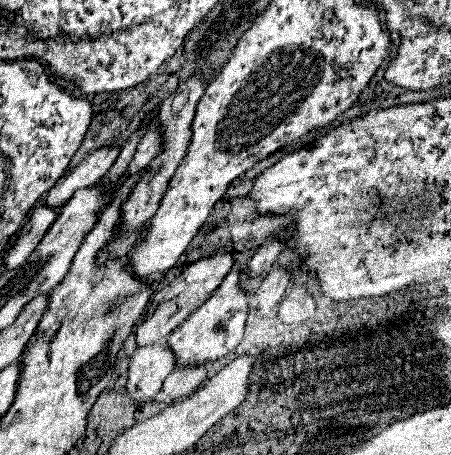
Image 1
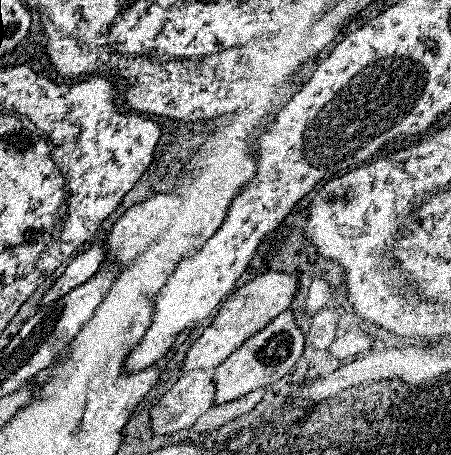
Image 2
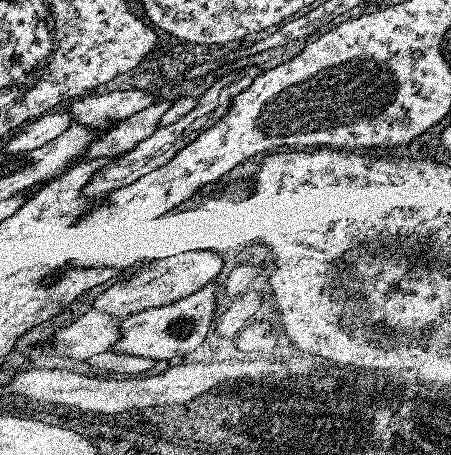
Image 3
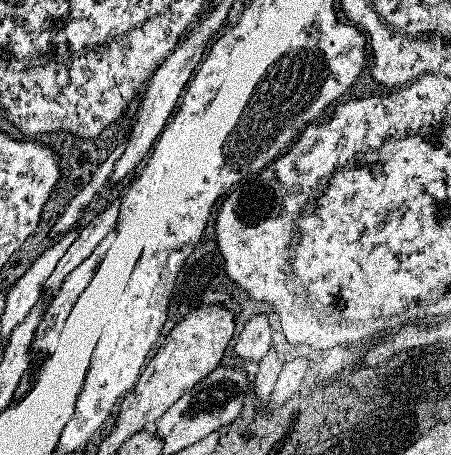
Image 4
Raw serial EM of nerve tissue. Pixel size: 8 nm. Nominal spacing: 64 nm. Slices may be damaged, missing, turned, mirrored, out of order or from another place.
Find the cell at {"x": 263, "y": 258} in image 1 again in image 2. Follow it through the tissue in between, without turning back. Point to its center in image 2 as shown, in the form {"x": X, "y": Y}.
{"x": 320, "y": 291}

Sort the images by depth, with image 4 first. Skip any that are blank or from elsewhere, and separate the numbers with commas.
4, 2, 3, 1

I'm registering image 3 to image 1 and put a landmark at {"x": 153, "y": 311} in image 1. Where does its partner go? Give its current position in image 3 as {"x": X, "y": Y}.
{"x": 136, "y": 279}

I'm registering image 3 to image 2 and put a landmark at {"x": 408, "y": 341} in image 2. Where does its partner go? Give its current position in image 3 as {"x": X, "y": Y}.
{"x": 299, "y": 361}

